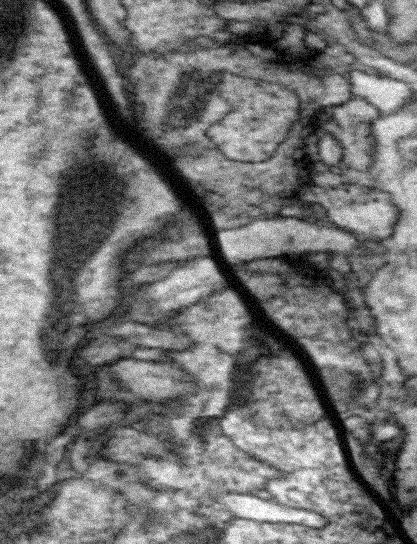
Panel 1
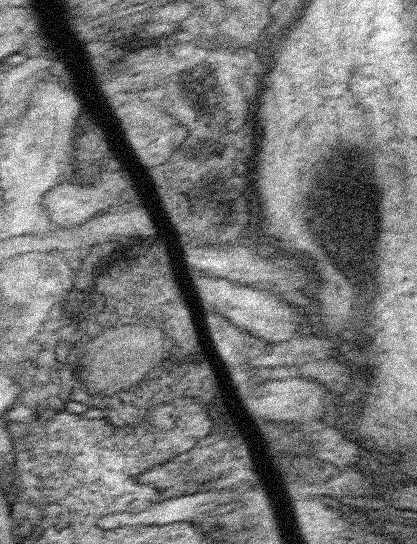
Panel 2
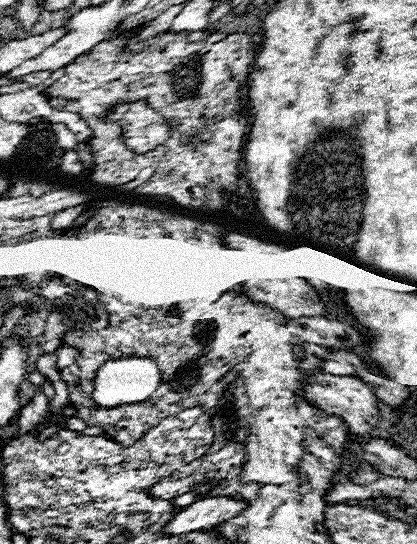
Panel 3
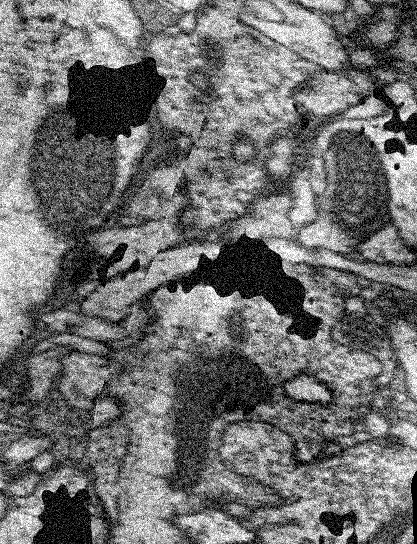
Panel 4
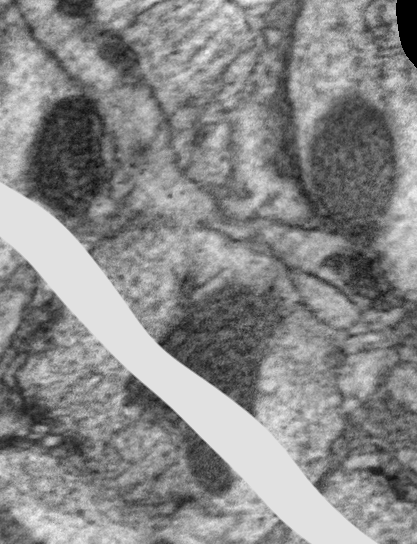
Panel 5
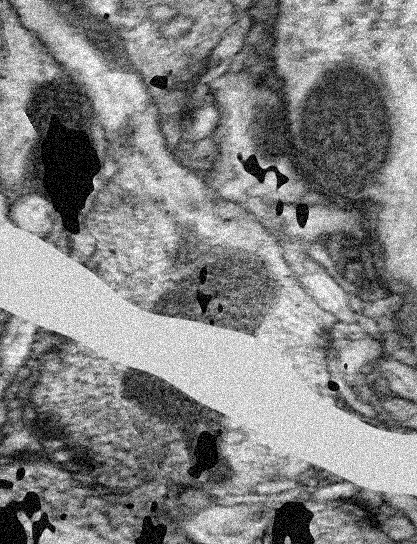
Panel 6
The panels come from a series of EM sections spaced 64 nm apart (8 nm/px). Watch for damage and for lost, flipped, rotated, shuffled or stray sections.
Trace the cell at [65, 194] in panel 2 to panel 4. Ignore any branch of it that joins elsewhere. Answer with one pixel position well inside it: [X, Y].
[384, 245]

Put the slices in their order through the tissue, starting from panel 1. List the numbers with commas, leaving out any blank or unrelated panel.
1, 2, 3, 4, 5, 6

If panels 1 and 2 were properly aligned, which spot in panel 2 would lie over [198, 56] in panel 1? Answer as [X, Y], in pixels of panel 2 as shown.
[203, 55]

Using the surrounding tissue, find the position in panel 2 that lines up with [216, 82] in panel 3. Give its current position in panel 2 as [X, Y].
[224, 93]

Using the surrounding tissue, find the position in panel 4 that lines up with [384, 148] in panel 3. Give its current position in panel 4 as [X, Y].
[14, 133]

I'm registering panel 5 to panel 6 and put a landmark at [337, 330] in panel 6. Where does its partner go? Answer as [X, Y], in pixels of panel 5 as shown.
[351, 345]

